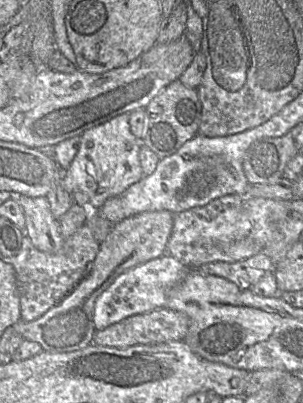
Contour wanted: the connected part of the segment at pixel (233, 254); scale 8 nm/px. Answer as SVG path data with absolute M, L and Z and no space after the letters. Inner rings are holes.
M226 195L205 206L175 214L166 253L190 269L212 262L238 262L261 253L250 236L251 223L243 209L244 197Z

